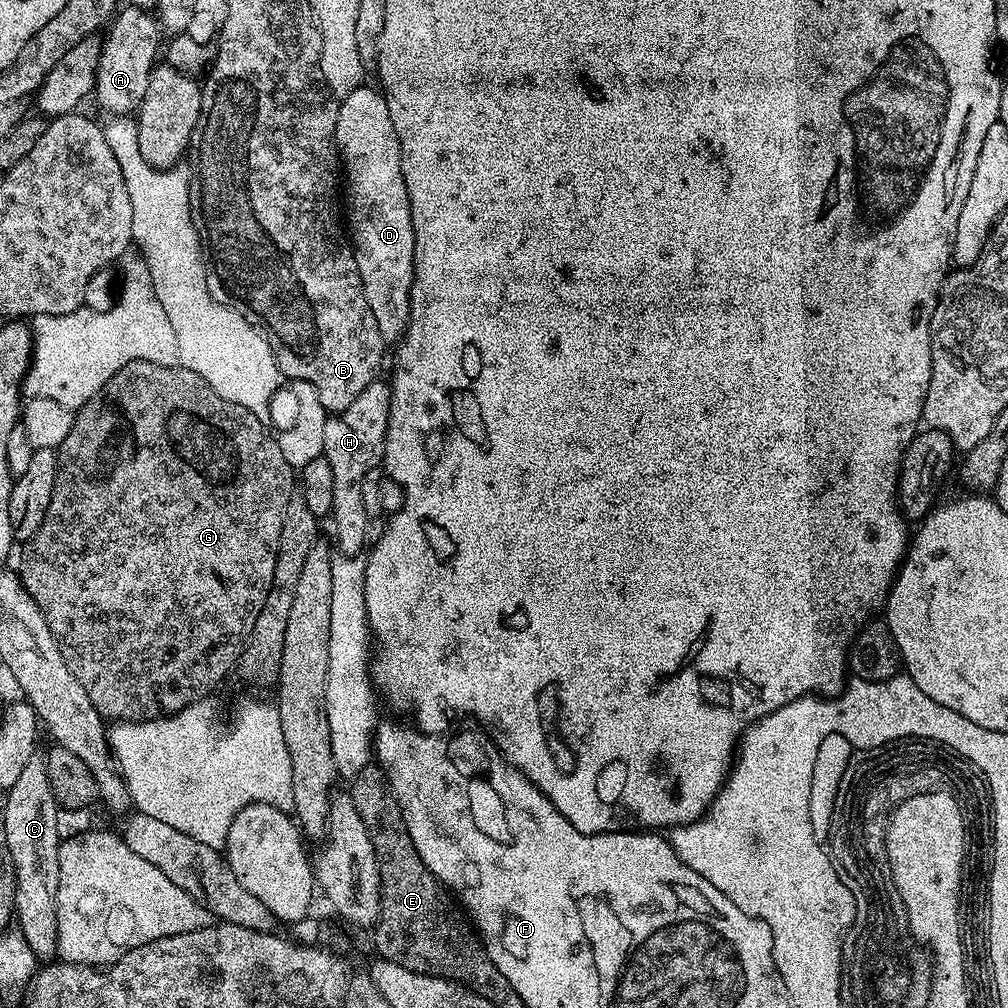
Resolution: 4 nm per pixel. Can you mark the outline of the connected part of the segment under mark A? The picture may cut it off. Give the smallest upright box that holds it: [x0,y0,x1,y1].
[94,6,162,117]

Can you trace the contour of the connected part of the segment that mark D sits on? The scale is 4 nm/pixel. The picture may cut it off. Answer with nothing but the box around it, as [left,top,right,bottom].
[336,86,414,346]

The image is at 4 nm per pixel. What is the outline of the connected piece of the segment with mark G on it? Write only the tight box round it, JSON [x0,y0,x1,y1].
[18,360,294,722]

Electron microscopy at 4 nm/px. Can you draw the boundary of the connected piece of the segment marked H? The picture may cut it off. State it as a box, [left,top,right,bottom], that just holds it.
[322,378,392,557]

